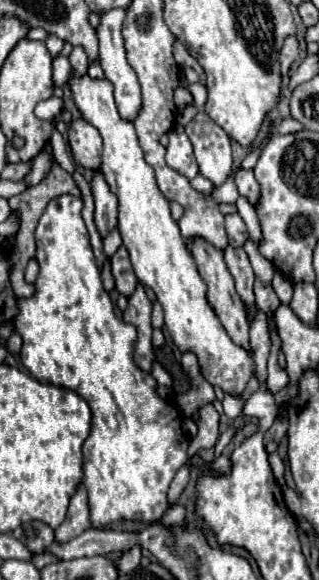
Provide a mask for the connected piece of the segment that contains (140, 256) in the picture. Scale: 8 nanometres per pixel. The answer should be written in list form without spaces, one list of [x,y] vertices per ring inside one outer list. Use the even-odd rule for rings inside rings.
[[[89,76],[71,78],[71,92],[83,118],[93,124],[103,138],[101,172],[119,200],[119,230],[123,244],[129,250],[135,276],[141,284],[149,286],[157,302],[165,312],[165,326],[181,352],[193,352],[199,360],[203,378],[211,386],[219,386],[231,396],[241,396],[247,382],[255,374],[255,362],[251,352],[237,346],[225,328],[221,326],[217,314],[207,302],[207,284],[197,272],[191,252],[181,238],[177,222],[171,218],[169,202],[161,194],[155,182],[153,168],[143,160],[143,152],[131,122],[123,120],[117,112],[113,86],[109,80],[91,80]]]

